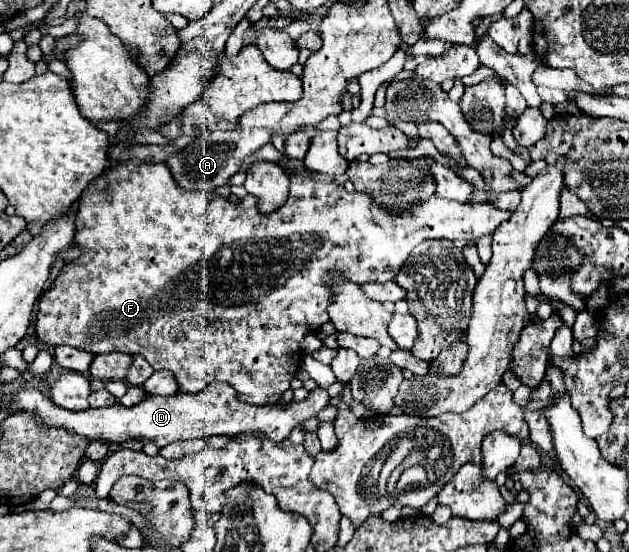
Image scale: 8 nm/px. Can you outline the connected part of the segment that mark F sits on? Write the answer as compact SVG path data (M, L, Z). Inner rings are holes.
M128 159L126 163L118 163L114 169L108 169L108 173L96 177L90 187L84 189L80 201L78 201L78 213L76 213L76 233L74 233L74 245L82 249L82 255L74 261L66 261L64 269L60 271L58 279L54 281L52 289L46 291L40 299L42 311L38 315L36 323L36 335L38 339L48 345L70 345L82 351L90 351L94 355L100 353L112 353L122 351L130 355L142 355L154 369L168 369L174 373L180 391L184 393L196 393L204 389L212 381L226 381L234 385L238 391L238 397L250 405L274 405L282 399L282 393L290 387L290 381L294 379L296 371L300 369L302 353L300 353L300 341L310 333L320 329L328 319L328 303L330 303L330 289L326 285L326 273L340 271L342 279L348 279L356 285L362 283L386 283L392 281L406 261L406 257L412 253L412 249L422 243L424 239L478 239L482 235L492 235L502 221L510 219L510 211L502 211L490 203L484 205L470 205L470 203L458 203L458 201L446 201L436 195L432 195L426 201L408 205L406 209L388 209L374 201L372 195L352 191L348 193L342 185L330 183L330 181L315 181L302 174L291 176L290 193L286 205L278 209L278 213L270 213L270 217L262 217L258 209L254 209L254 199L244 197L242 203L226 201L226 197L218 193L186 193L184 189L178 189L174 179L170 177L170 171L164 163L140 163L138 159Z

